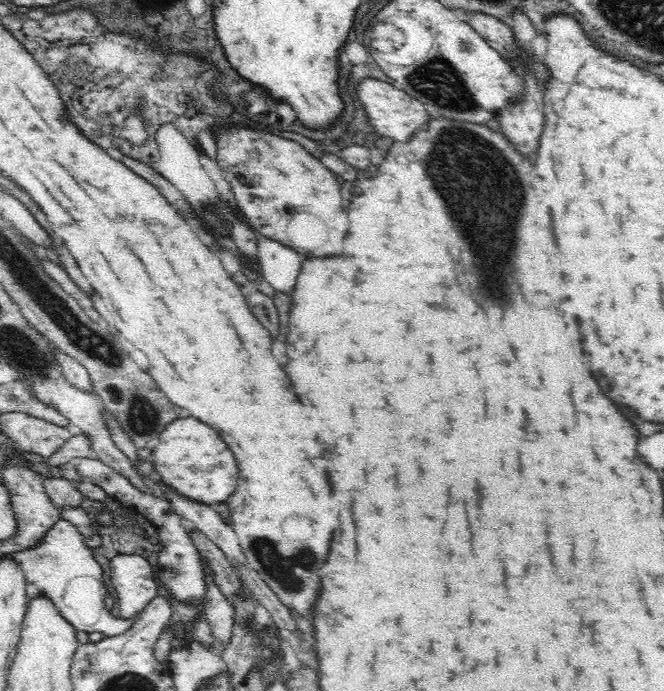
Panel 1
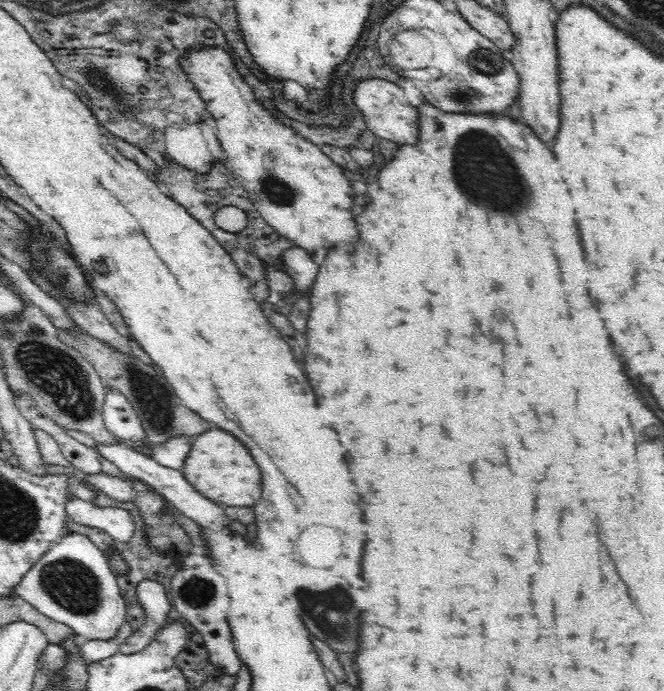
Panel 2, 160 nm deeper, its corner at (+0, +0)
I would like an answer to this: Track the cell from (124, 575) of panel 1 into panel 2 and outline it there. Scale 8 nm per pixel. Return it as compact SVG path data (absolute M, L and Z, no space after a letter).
M142 577L141 579L131 578L131 589L136 599L136 604L142 613L142 624L128 634L120 650L138 650L141 646L146 646L156 629L167 618L170 610L170 598L166 588L160 581L152 577Z

